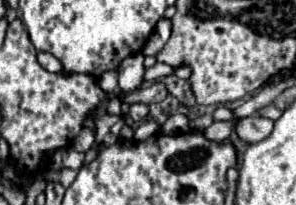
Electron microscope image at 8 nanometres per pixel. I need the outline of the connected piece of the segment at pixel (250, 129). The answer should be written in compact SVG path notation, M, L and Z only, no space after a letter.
M248 116L248 118L240 120L240 124L236 128L240 140L244 140L248 144L264 140L266 136L270 136L272 130L274 130L274 122L264 116Z

